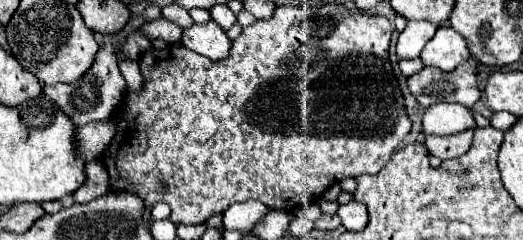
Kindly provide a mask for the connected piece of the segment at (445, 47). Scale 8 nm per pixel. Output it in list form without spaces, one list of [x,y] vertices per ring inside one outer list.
[[[441,25],[435,37],[421,51],[421,61],[425,65],[435,65],[443,71],[453,71],[457,65],[471,59],[465,39],[449,25]]]

